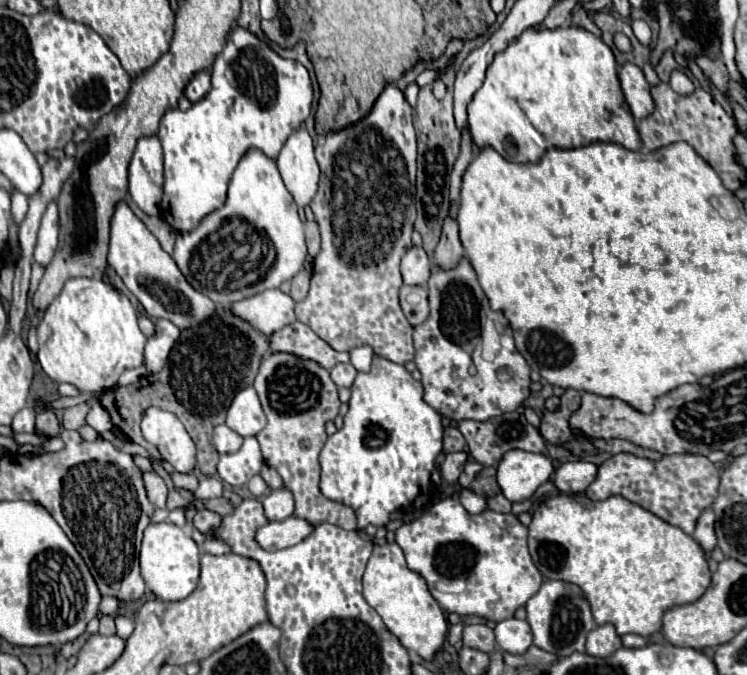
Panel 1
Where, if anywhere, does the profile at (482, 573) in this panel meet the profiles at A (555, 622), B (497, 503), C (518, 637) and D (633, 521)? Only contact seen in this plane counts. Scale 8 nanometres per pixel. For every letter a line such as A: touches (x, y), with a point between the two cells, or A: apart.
A: touches (534, 593)
B: touches (498, 512)
C: touches (505, 618)
D: touches (532, 557)

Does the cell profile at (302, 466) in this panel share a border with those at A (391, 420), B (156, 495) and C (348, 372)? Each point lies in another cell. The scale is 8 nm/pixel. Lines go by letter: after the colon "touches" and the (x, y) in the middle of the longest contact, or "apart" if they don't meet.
A: touches (328, 497)
B: apart
C: touches (332, 380)

